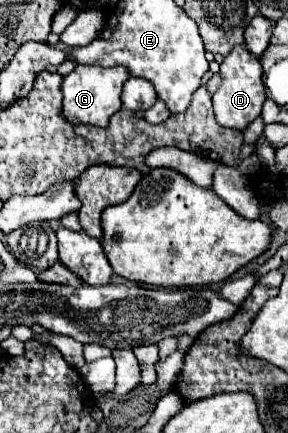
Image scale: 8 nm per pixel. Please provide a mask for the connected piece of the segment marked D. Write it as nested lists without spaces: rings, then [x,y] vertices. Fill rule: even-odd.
[[[240,45],[240,47],[234,47],[228,57],[224,57],[224,63],[220,65],[220,77],[222,81],[216,93],[212,95],[216,121],[222,127],[244,131],[260,115],[262,105],[266,101],[264,83],[262,83],[262,65],[244,45]]]

